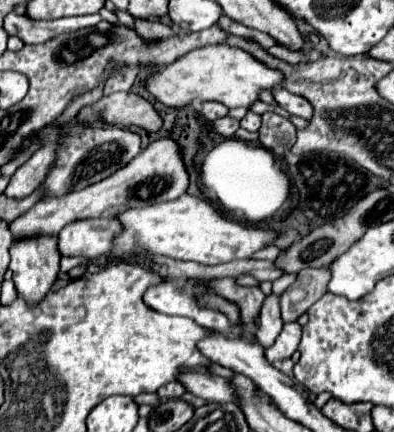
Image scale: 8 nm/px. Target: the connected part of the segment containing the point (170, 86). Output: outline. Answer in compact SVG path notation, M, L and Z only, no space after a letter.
M215 44L209 48L195 48L193 52L187 52L173 64L155 68L155 72L145 80L147 92L161 104L169 108L187 108L193 100L199 102L221 102L229 108L245 106L249 108L255 100L259 90L273 88L281 82L283 74L277 70L267 68L259 60L255 60L251 54L239 48L231 48L227 44Z

